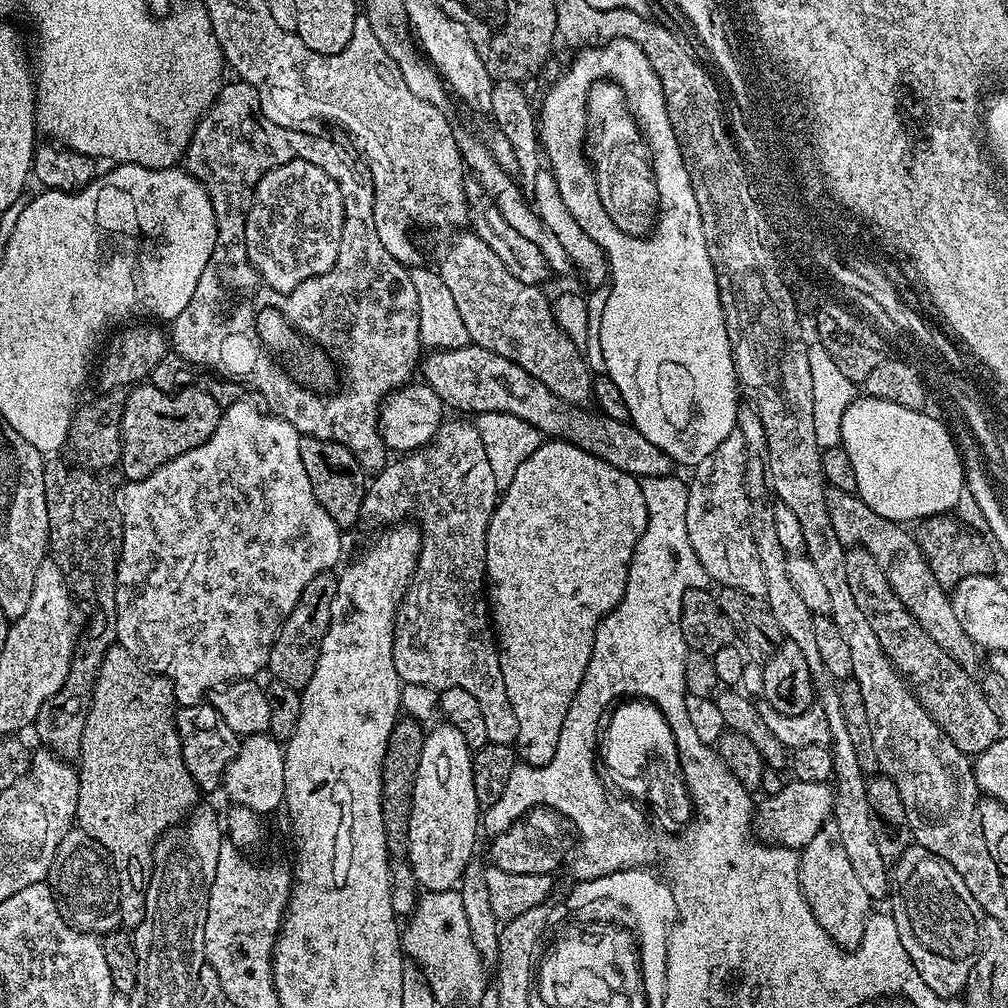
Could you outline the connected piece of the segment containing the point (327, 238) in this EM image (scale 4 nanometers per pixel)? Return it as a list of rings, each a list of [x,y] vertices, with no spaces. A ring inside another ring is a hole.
[[[292,159],[268,171],[256,184],[249,212],[245,216],[244,244],[248,261],[256,268],[262,282],[279,294],[287,294],[302,282],[331,270],[340,256],[344,229],[344,199],[341,188],[321,167],[305,159]]]

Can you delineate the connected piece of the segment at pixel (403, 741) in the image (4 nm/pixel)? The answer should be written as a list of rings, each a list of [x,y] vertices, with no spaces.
[[[411,718],[397,719],[386,746],[380,777],[382,778],[382,826],[386,830],[386,846],[396,858],[407,857],[410,842],[410,810],[412,809],[412,791],[414,778],[418,774],[418,762],[426,735],[425,729]]]

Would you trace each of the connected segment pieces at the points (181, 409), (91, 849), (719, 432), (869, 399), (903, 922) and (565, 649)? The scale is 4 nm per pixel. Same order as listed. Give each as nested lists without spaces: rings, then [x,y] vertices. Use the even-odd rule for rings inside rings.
[[[140,382],[131,389],[133,390],[124,400],[124,413],[120,415],[120,447],[118,449],[118,468],[124,471],[124,480],[131,482],[141,480],[154,470],[178,458],[178,454],[186,454],[186,450],[194,450],[194,446],[202,446],[220,421],[222,406],[215,400],[211,391],[204,392],[197,386],[189,386],[180,389],[179,392],[163,392],[158,390],[151,382]]]
[[[80,827],[69,828],[56,847],[56,856],[48,869],[46,883],[56,896],[65,920],[80,932],[105,934],[121,927],[120,883],[110,854],[102,842],[90,838],[90,834],[83,832]]]
[[[586,82],[586,86],[578,94],[566,96],[560,83],[551,85],[544,96],[544,105],[538,108],[538,139],[547,167],[551,169],[557,190],[561,192],[562,202],[577,220],[577,225],[597,243],[608,259],[610,283],[607,285],[606,310],[602,310],[602,322],[598,329],[600,356],[604,359],[603,371],[622,393],[622,402],[626,402],[626,410],[630,410],[631,424],[646,434],[646,438],[650,438],[658,450],[670,454],[677,465],[695,466],[702,462],[702,458],[706,458],[706,454],[717,448],[722,438],[733,432],[738,411],[736,367],[732,361],[732,347],[710,250],[706,250],[706,234],[702,234],[698,198],[694,198],[694,186],[690,182],[687,166],[684,164],[676,168],[676,152],[681,147],[680,144],[668,144],[668,132],[662,126],[670,120],[650,118],[646,124],[646,148],[652,151],[650,156],[654,161],[658,194],[664,196],[664,224],[660,224],[660,236],[656,236],[656,240],[648,240],[648,244],[636,244],[636,240],[624,240],[624,236],[620,236],[612,224],[602,222],[593,215],[582,214],[582,202],[590,194],[578,190],[566,178],[576,172],[576,134],[578,130],[586,130],[590,119],[589,92],[593,85]]]
[[[861,395],[842,414],[840,444],[850,454],[854,466],[854,478],[858,478],[856,495],[874,514],[897,522],[919,522],[929,516],[943,516],[953,511],[952,507],[966,491],[965,463],[953,439],[949,425],[943,419],[935,420],[919,408],[898,406],[873,396]]]
[[[913,843],[900,856],[895,857],[894,867],[890,872],[890,915],[898,926],[898,938],[902,938],[902,946],[906,946],[906,954],[910,954],[916,963],[918,974],[934,994],[956,998],[963,993],[968,984],[968,975],[976,961],[976,953],[980,951],[982,939],[982,916],[978,902],[974,902],[974,894],[962,882],[958,870],[954,870],[944,860],[937,860],[922,845]]]
[[[548,438],[541,442],[538,450],[534,450],[534,454],[530,454],[530,458],[526,458],[526,462],[518,466],[518,474],[514,474],[510,486],[499,493],[496,508],[492,511],[486,530],[486,595],[500,653],[502,678],[506,682],[506,698],[514,710],[514,718],[518,718],[518,738],[514,751],[525,764],[533,764],[536,768],[548,764],[550,758],[554,758],[554,750],[558,750],[558,734],[562,734],[562,722],[566,718],[566,710],[570,710],[570,702],[574,702],[574,694],[578,694],[582,674],[586,674],[586,666],[590,662],[590,654],[594,646],[594,634],[598,630],[601,619],[612,610],[626,590],[630,562],[646,530],[647,517],[646,498],[642,498],[642,486],[637,477],[618,470],[618,466],[610,466],[610,462],[602,462],[602,458],[570,442],[555,438]]]

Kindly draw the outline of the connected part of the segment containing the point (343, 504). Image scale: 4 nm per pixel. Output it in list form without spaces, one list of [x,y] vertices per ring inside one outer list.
[[[301,436],[298,442],[298,454],[302,454],[302,466],[306,466],[306,478],[310,478],[310,490],[314,490],[314,498],[334,518],[341,530],[348,530],[362,520],[364,511],[364,489],[366,473],[363,466],[338,442],[326,442],[322,438]]]

